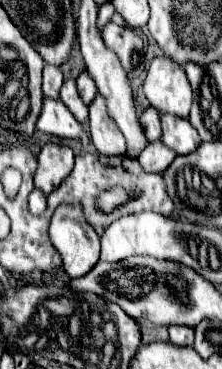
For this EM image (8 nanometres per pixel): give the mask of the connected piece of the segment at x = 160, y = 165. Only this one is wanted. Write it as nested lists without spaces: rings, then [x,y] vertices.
[[[152,141],[142,151],[138,161],[142,163],[144,171],[166,171],[170,167],[170,163],[174,161],[174,157],[176,157],[176,153],[172,149],[168,149],[164,143]]]

